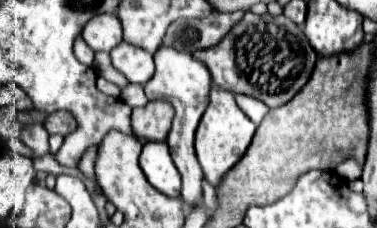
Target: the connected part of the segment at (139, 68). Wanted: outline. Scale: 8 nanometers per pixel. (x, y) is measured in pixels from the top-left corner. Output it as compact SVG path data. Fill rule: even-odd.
M122 42L120 46L116 46L112 52L112 64L116 70L120 70L130 82L136 84L146 84L152 74L154 74L154 62L152 62L152 54L148 54L146 50L140 50L128 42Z

